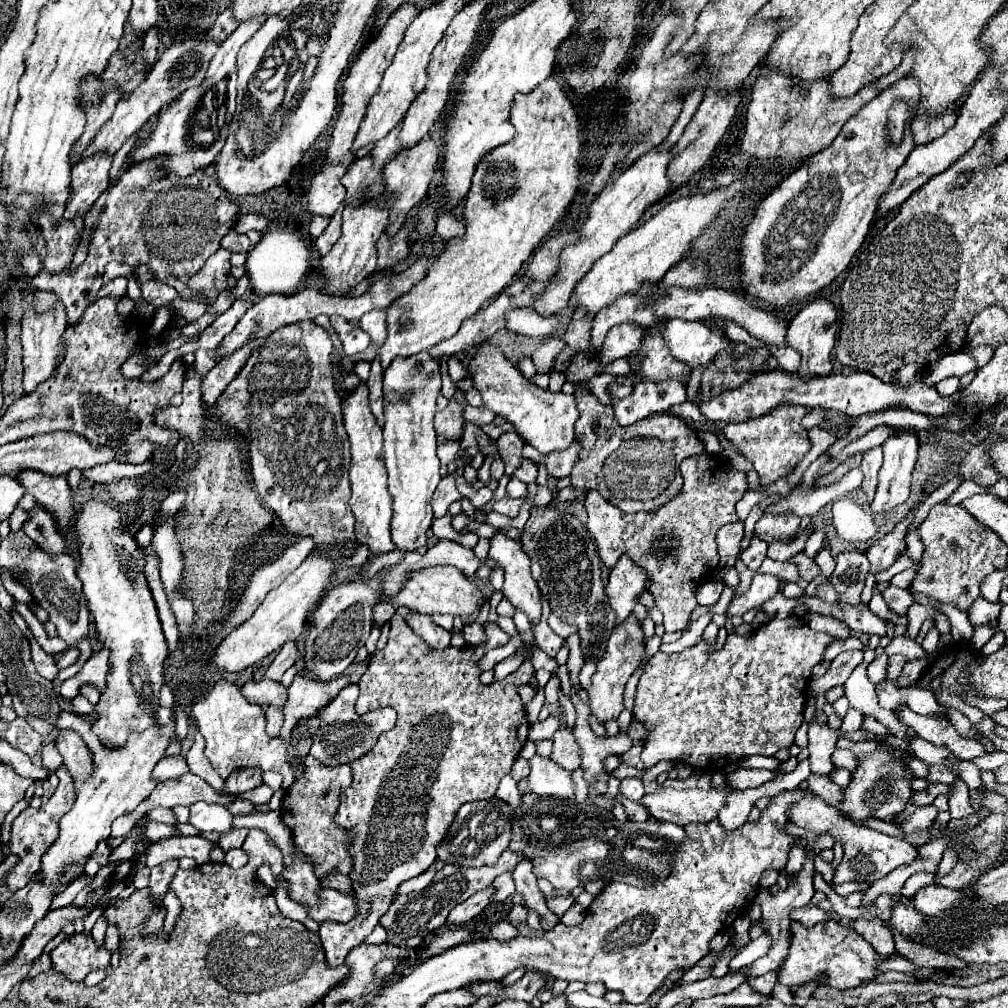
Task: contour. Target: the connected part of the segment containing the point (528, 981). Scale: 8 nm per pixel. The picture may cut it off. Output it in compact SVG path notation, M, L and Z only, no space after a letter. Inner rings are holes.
M526 972L514 986L502 986L501 982L476 982L476 986L468 986L478 998L492 994L494 1005L502 1000L524 1000L530 1002L538 990L544 986L544 976L540 972Z

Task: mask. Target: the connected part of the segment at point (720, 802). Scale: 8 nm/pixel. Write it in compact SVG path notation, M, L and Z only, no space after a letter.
M726 784L724 788L686 788L686 790L658 790L646 794L642 804L648 814L662 822L674 822L686 826L690 822L710 822L718 816L720 808L726 804L728 794L740 792L738 788Z

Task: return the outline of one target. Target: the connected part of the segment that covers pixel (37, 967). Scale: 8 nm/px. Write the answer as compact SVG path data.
M44 952L36 962L34 962L34 966L32 966L32 970L28 972L28 976L26 978L32 978L32 976L36 976L36 974L40 974L40 972L46 972L46 970L50 970L52 968L52 960L50 960L50 954L48 952Z

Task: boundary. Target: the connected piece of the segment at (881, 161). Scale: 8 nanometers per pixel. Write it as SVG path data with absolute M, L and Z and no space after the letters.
M904 76L900 82L888 86L886 90L882 90L870 104L866 104L856 116L852 116L852 118L844 124L842 132L838 134L838 138L836 138L828 148L824 148L822 152L814 154L808 162L804 162L798 170L794 170L776 190L772 190L772 192L762 200L762 204L760 204L758 210L756 210L756 216L754 216L752 224L750 224L748 230L746 230L746 236L744 236L744 240L742 240L742 246L744 246L744 248L742 248L742 252L740 252L740 262L742 262L742 286L744 286L744 290L746 290L750 296L760 296L760 298L762 298L764 302L768 302L770 306L790 308L790 306L798 304L800 300L804 300L808 294L816 294L820 288L828 286L840 272L844 272L844 270L848 268L854 252L862 246L864 238L866 238L868 232L870 232L870 226L872 226L872 222L874 222L874 218L876 218L876 212L878 212L878 202L880 202L880 198L886 194L886 190L890 188L890 184L892 184L894 178L896 178L898 168L904 164L904 160L908 158L908 154L910 154L910 152L914 150L914 146L916 146L914 140L912 140L912 128L910 128L910 126L906 126L900 144L894 144L894 142L890 140L890 134L888 134L888 112L890 112L890 108L892 108L896 102L908 104L910 114L912 114L912 112L916 110L916 104L920 102L920 82L918 82L916 78L912 78L912 76Z

